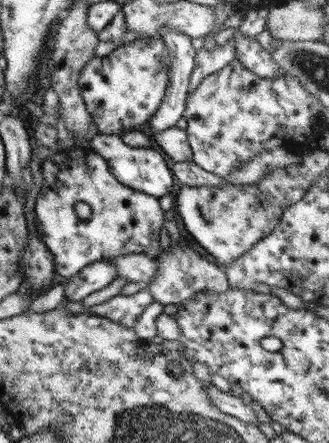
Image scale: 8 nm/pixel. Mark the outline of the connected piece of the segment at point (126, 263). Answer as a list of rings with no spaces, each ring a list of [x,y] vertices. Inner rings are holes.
[[[145,254],[119,255],[107,261],[115,267],[116,277],[123,277],[126,282],[139,282],[145,286],[156,275],[156,259],[148,258]]]

